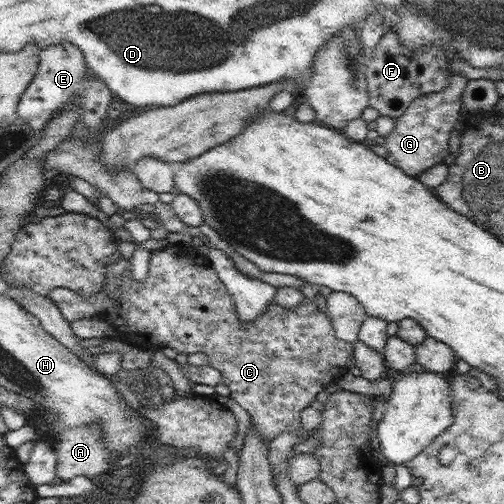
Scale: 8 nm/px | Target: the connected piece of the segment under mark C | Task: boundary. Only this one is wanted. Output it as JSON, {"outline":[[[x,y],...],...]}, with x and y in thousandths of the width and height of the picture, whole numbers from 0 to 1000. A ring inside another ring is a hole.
{"outline":[[[315,484],[300,498],[294,548],[282,560],[266,556],[260,520],[242,510],[212,532],[200,577],[187,587],[157,587],[137,571],[115,569],[97,591],[137,639],[159,631],[210,635],[230,653],[232,669],[250,671],[278,690],[308,696],[321,687],[335,687],[351,700],[375,704],[403,698],[413,704],[415,724],[438,738],[440,760],[456,772],[456,788],[490,813],[500,845],[520,865],[520,873],[532,877],[567,855],[587,865],[605,863],[595,817],[615,806],[633,778],[690,738],[690,720],[700,710],[700,681],[675,675],[665,665],[657,631],[605,589],[587,615],[567,615],[540,601],[508,635],[480,639],[468,621],[462,593],[417,526],[413,506],[395,502],[385,488]]]}

